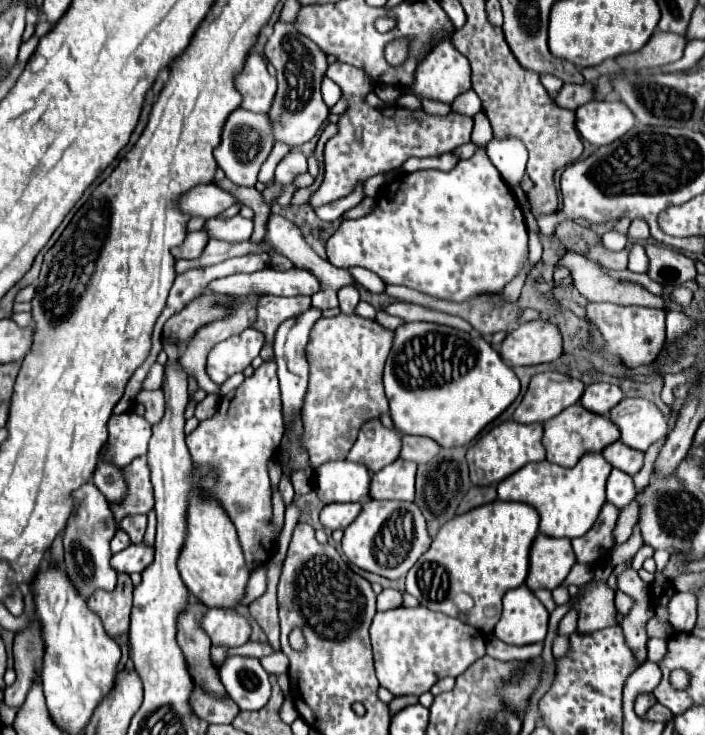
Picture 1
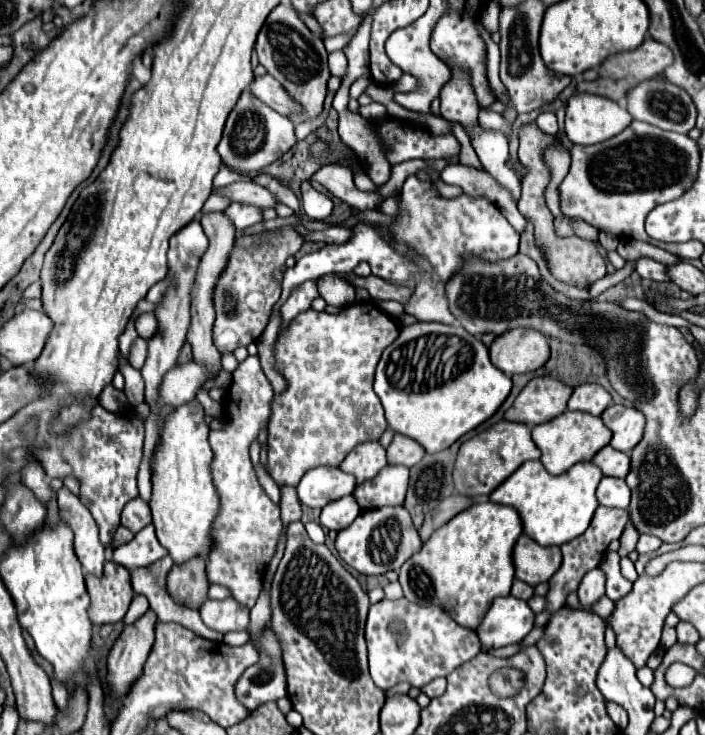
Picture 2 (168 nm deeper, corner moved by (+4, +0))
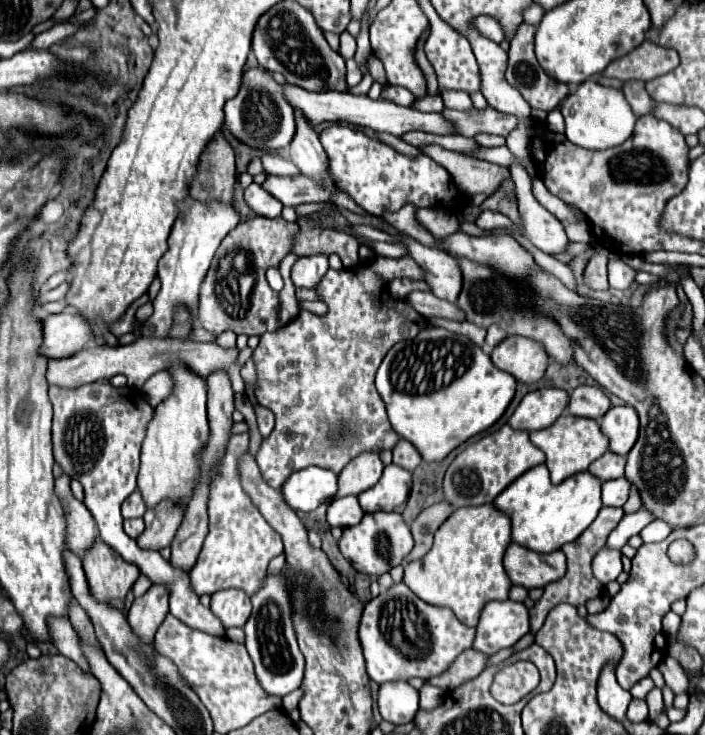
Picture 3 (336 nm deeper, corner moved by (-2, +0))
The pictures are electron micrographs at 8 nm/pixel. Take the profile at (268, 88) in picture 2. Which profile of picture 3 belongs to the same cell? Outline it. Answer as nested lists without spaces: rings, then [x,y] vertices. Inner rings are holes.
[[[283,85],[285,87],[285,95],[289,99],[289,103],[299,109],[311,125],[323,123],[323,121],[345,121],[351,125],[359,125],[359,127],[369,127],[375,131],[387,131],[393,133],[397,137],[401,137],[403,133],[409,131],[427,131],[427,133],[435,133],[435,135],[453,135],[453,125],[449,125],[449,121],[445,121],[441,117],[441,113],[423,113],[419,109],[413,107],[399,107],[395,103],[389,101],[373,101],[367,95],[351,95],[351,93],[337,93],[337,91],[321,91],[321,93],[311,93],[305,91],[297,85]]]

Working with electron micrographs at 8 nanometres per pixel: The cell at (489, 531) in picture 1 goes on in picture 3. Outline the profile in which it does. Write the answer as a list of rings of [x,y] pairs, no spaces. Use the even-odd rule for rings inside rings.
[[[493,505],[455,509],[445,519],[445,523],[437,529],[431,551],[423,559],[417,559],[405,565],[403,583],[425,603],[435,607],[449,607],[463,625],[475,627],[485,603],[507,599],[511,581],[503,569],[503,553],[509,547],[509,543],[511,543],[511,521],[505,513],[497,511]]]

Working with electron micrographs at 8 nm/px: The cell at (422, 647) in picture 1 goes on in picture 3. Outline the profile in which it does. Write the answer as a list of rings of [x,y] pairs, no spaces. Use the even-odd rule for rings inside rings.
[[[395,583],[371,599],[359,623],[359,641],[367,675],[379,685],[387,681],[407,681],[411,677],[431,679],[441,675],[459,653],[471,649],[473,639],[475,629],[465,627],[451,609],[421,601],[405,583]]]

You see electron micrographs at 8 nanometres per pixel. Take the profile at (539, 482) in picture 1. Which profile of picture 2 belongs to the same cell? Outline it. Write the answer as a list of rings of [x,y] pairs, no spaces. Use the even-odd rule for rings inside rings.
[[[527,461],[507,481],[503,481],[489,499],[493,503],[515,507],[521,515],[523,531],[539,545],[563,545],[583,535],[589,527],[593,513],[599,507],[595,489],[601,477],[603,473],[593,465],[593,461],[577,463],[563,475],[551,475],[541,461]]]

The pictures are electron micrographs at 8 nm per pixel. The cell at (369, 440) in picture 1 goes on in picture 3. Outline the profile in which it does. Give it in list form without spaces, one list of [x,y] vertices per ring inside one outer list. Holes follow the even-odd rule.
[[[361,453],[339,473],[339,489],[335,497],[359,495],[373,487],[383,473],[383,463],[377,453]]]

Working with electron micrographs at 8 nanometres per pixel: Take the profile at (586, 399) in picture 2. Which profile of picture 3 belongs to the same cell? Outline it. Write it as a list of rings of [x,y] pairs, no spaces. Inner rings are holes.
[[[581,385],[577,387],[571,397],[569,397],[569,405],[567,411],[571,415],[577,417],[589,417],[589,419],[601,419],[607,409],[611,407],[609,397],[605,395],[605,391],[601,387],[589,387],[589,385]]]

